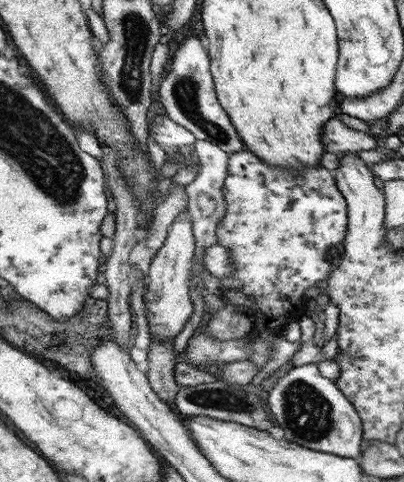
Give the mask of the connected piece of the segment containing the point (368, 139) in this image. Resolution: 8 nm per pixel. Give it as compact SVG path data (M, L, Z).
M336 118L323 125L322 133L321 141L326 152L359 153L378 147L375 137L369 133L350 129Z

